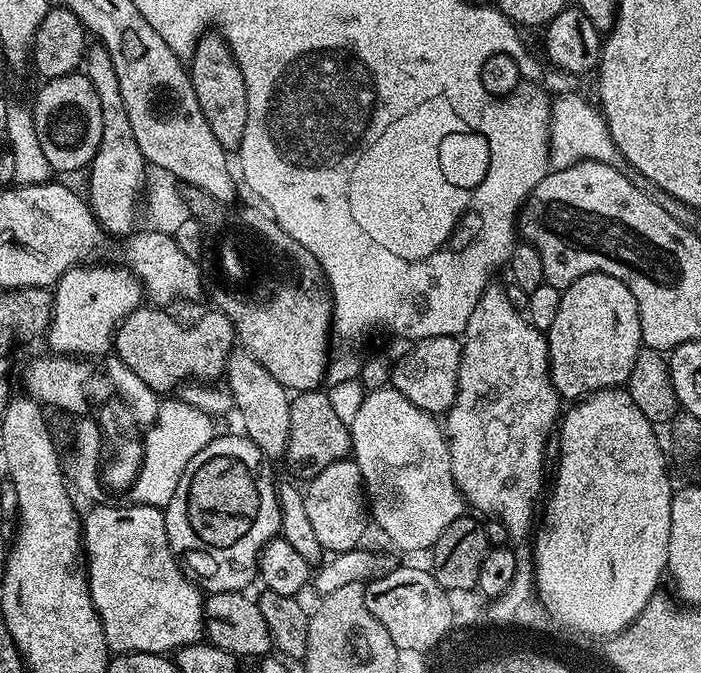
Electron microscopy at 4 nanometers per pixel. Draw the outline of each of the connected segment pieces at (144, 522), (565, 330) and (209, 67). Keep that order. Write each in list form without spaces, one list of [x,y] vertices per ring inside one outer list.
[[[109,502],[92,506],[82,520],[84,554],[88,569],[88,589],[96,607],[102,630],[106,634],[108,651],[112,654],[126,652],[175,653],[177,648],[201,643],[204,636],[204,601],[195,580],[184,571],[172,553],[166,538],[163,511],[152,505],[120,504],[115,508]]]
[[[601,272],[586,274],[561,291],[558,314],[555,315],[546,335],[552,385],[556,387],[556,393],[559,394],[561,401],[575,402],[603,388],[627,385],[642,347],[638,302],[634,302],[634,294],[630,294],[630,290],[625,284],[618,282],[618,278]]]
[[[219,34],[201,36],[190,57],[190,73],[194,92],[211,131],[227,150],[239,149],[242,134],[246,134],[248,99],[244,75],[230,50],[228,41]]]

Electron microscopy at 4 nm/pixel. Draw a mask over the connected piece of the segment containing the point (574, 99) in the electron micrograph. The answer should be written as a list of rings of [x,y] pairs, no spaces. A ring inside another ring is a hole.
[[[566,92],[552,100],[549,165],[554,170],[566,169],[582,161],[598,161],[616,167],[624,164],[624,156],[609,132],[603,113],[595,103],[592,104],[574,92]]]

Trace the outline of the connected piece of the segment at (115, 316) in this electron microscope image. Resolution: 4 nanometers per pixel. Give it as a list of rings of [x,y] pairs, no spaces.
[[[92,262],[71,268],[54,285],[52,315],[46,333],[53,353],[71,354],[77,358],[100,358],[111,353],[118,325],[134,309],[141,307],[146,293],[140,279],[127,266],[104,263]]]

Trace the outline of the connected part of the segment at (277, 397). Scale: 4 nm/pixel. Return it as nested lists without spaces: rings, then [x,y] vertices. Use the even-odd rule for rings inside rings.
[[[234,350],[228,355],[228,364],[224,368],[224,376],[227,391],[232,397],[235,411],[240,411],[240,420],[244,423],[243,435],[254,442],[254,446],[261,448],[265,456],[275,458],[283,457],[288,450],[288,439],[290,438],[290,406],[292,405],[288,389],[278,382],[254,358],[250,353],[243,350]]]

